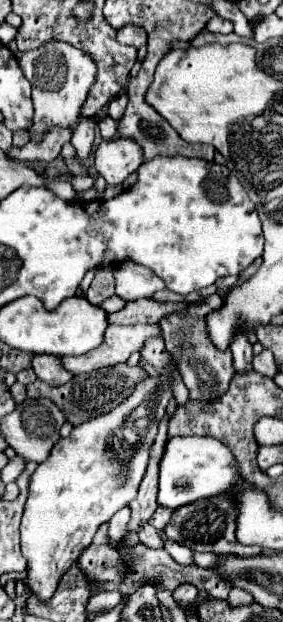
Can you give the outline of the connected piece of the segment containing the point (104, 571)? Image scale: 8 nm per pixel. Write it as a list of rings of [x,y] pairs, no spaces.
[[[102,524],[100,532],[96,532],[92,544],[82,552],[80,568],[84,568],[88,572],[88,576],[92,576],[92,580],[96,580],[96,584],[92,586],[94,592],[118,590],[118,592],[122,592],[122,596],[134,594],[144,584],[152,584],[158,590],[174,590],[180,582],[190,582],[198,590],[206,590],[208,598],[226,600],[230,590],[234,588],[232,580],[228,576],[220,574],[218,570],[208,570],[208,568],[200,568],[200,566],[180,566],[170,558],[170,554],[166,550],[152,550],[152,548],[138,543],[133,547],[132,556],[128,556],[118,546],[108,544],[108,524]]]

